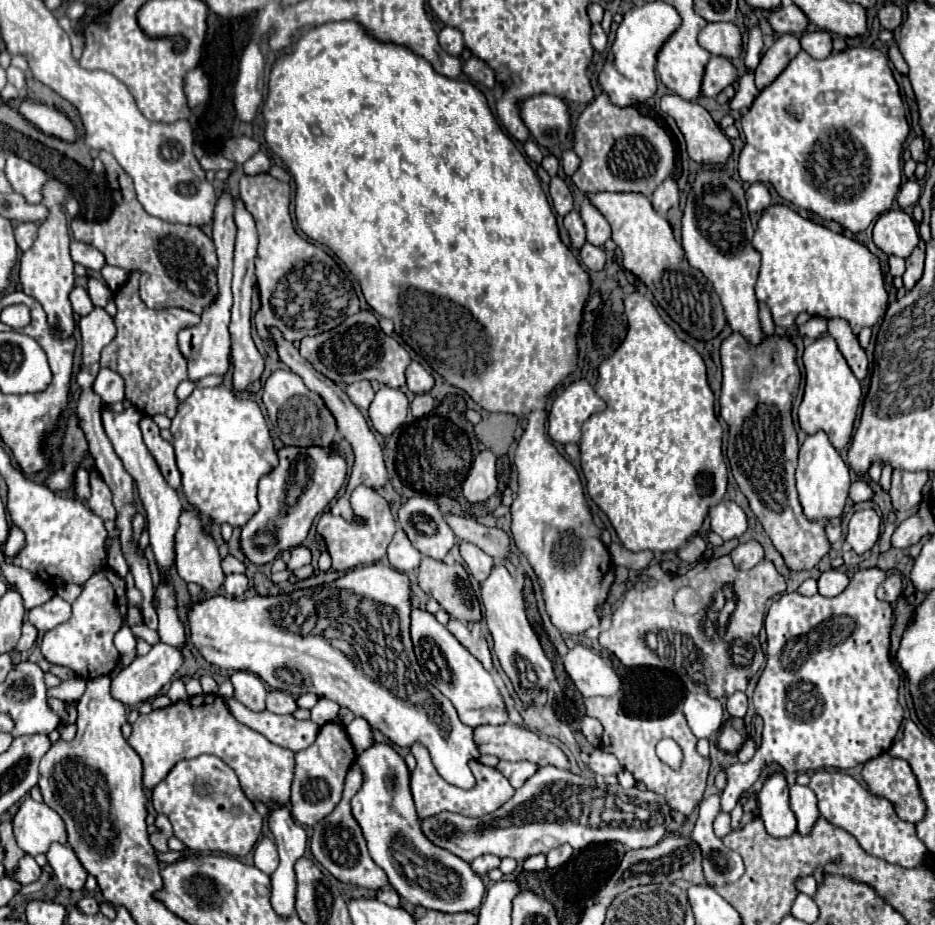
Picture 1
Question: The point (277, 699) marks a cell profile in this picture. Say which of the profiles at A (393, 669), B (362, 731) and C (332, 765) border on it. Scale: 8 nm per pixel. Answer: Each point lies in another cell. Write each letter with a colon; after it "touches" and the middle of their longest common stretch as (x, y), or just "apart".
A: touches (283, 691)
B: apart
C: apart

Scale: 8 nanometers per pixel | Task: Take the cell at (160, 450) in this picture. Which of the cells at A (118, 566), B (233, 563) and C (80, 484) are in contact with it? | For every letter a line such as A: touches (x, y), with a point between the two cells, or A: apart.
A: apart
B: apart
C: apart

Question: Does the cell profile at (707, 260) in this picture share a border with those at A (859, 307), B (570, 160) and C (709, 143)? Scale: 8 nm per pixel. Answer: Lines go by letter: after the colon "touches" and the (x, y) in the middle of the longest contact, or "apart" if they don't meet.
A: touches (759, 266)
B: apart
C: touches (712, 165)

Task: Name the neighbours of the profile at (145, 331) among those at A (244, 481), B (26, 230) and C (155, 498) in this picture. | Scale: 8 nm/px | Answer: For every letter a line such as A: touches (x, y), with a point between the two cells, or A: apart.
A: touches (176, 410)
B: apart
C: touches (138, 409)

